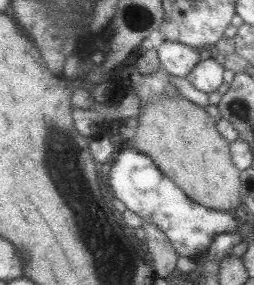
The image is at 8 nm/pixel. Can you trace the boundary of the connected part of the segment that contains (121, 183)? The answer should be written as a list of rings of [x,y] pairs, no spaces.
[[[125,148],[125,150],[121,150],[117,154],[117,158],[112,162],[108,176],[113,197],[121,201],[127,210],[137,214],[142,221],[150,222],[159,228],[169,239],[178,256],[187,256],[190,259],[198,258],[200,252],[208,248],[216,235],[223,234],[223,232],[234,234],[238,228],[238,220],[233,216],[232,212],[204,208],[187,199],[186,194],[170,178],[167,178],[157,168],[156,164],[153,164],[150,156],[145,156],[145,154],[139,152],[136,148]]]

